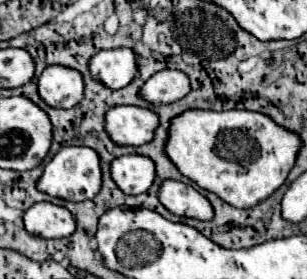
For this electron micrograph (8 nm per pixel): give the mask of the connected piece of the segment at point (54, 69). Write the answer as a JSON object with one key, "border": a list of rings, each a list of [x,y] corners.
{"border":[[[53,64],[39,76],[39,94],[53,108],[73,108],[83,100],[83,76],[79,70]]]}

